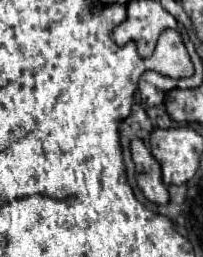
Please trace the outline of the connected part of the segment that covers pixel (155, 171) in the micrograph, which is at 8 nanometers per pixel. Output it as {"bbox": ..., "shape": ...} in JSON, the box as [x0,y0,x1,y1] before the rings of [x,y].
{"bbox":[131,138,169,206],"shape":[[[139,138],[131,142],[131,154],[133,154],[135,168],[137,168],[137,184],[143,190],[145,198],[159,206],[169,204],[169,190],[163,184],[161,166]]]}

